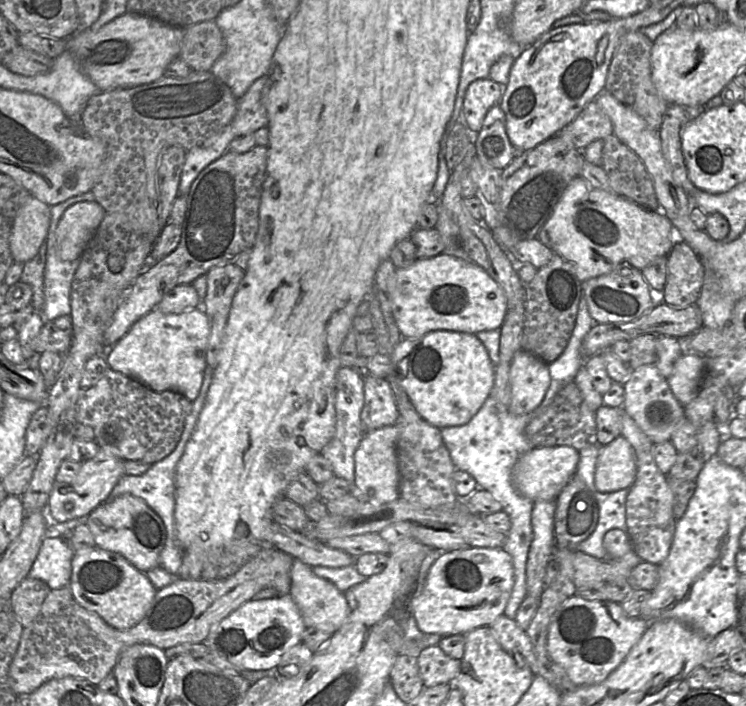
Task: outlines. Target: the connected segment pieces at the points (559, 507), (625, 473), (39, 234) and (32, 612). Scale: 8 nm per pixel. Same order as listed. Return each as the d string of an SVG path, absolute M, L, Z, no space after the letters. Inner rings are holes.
M574 475L555 500L555 543L560 548L576 549L595 530L598 505L586 484Z
M619 435L611 443L600 446L595 470L595 486L602 493L629 489L635 481L634 450L628 440Z
M29 196L15 215L9 239L15 262L25 264L38 253L47 238L50 220L51 206Z
M27 576L11 592L10 610L24 628L38 615L50 591L49 586L42 580Z

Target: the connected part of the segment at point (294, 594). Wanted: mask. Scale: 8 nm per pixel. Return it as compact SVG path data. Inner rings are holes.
M299 559L294 560L291 568L290 595L301 613L306 628L313 627L330 635L340 629L352 611L342 591L330 581L315 575L312 568Z

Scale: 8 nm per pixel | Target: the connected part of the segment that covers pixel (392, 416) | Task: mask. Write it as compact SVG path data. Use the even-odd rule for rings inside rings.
M371 374L363 381L364 405L360 417L364 433L395 425L398 410L389 381Z

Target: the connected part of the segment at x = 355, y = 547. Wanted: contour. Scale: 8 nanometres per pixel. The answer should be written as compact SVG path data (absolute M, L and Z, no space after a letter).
M365 533L361 535L334 538L326 541L330 547L341 549L354 558L365 553L383 553L388 555L389 544L379 533Z

